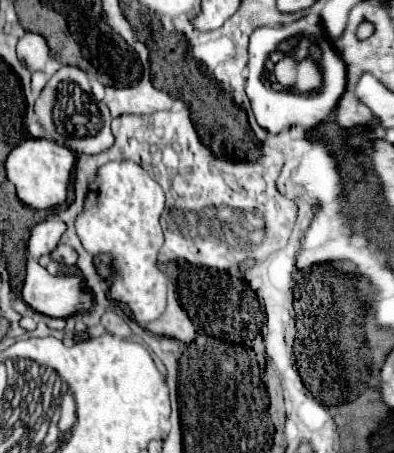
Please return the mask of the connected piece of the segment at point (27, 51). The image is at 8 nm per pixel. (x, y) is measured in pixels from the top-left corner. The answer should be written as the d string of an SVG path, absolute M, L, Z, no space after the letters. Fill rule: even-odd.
M26 32L20 42L18 42L18 60L30 70L30 72L36 72L36 70L44 70L46 62L50 60L50 48L46 44L46 40L40 36L40 34L32 34L32 32Z

